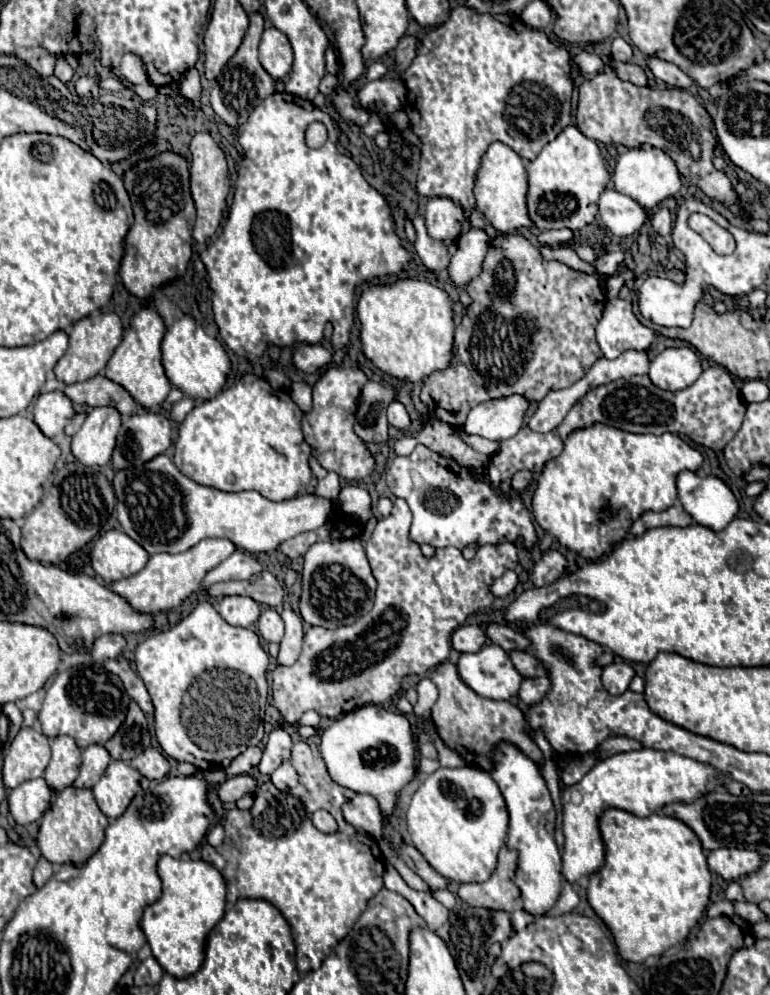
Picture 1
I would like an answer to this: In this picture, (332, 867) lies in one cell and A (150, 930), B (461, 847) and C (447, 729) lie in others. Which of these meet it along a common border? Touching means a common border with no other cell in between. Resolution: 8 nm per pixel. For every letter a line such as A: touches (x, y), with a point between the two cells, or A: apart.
A: touches (222, 878)
B: apart
C: apart

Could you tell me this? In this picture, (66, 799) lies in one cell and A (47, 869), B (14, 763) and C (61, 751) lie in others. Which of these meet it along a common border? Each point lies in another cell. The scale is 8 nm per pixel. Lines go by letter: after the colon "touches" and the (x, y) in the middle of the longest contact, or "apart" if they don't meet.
A: touches (49, 861)
B: apart
C: touches (64, 789)

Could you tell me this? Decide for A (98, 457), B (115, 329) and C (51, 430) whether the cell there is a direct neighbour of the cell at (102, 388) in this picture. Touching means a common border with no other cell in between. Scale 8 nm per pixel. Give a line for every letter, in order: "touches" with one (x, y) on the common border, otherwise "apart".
A: touches (107, 405)
B: touches (83, 381)
C: touches (67, 397)

